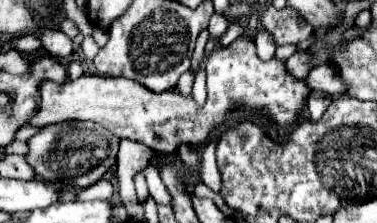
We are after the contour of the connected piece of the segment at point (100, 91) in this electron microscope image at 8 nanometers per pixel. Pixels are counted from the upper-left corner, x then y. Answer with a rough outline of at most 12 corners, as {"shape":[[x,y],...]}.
{"shape":[[243,35],[205,59],[207,99],[125,77],[41,85],[31,125],[93,121],[157,153],[235,113],[289,129],[311,89]]}

